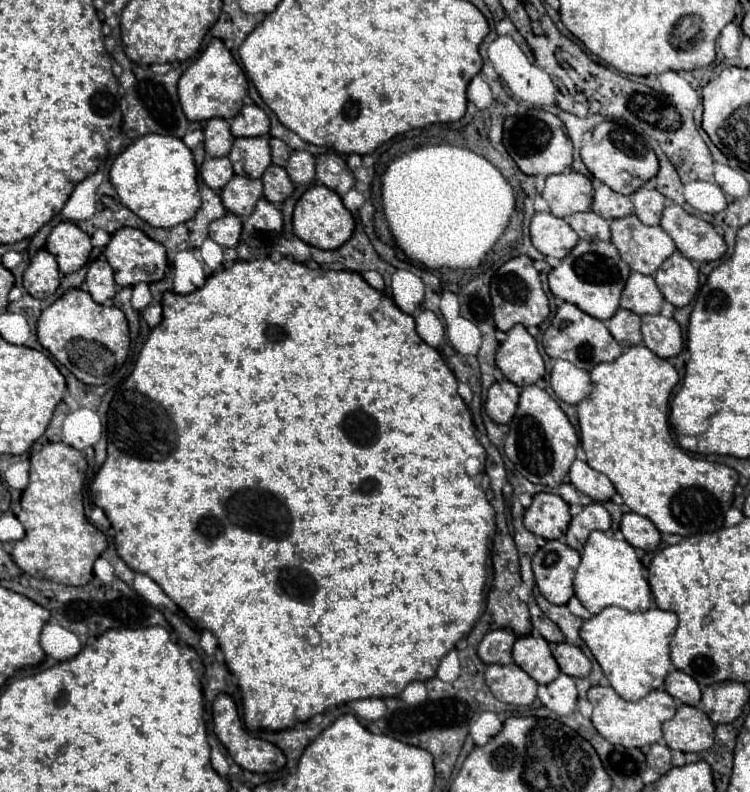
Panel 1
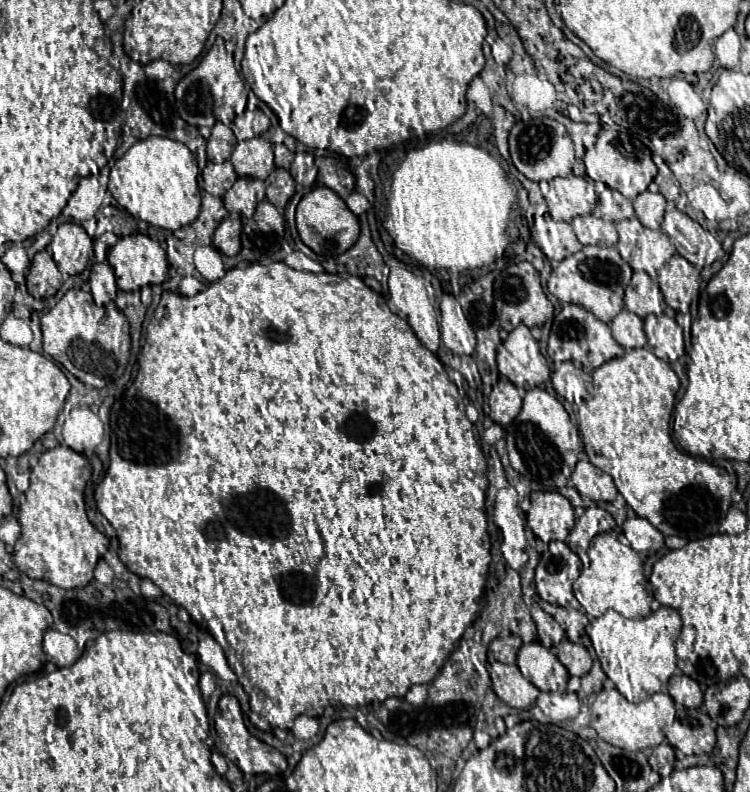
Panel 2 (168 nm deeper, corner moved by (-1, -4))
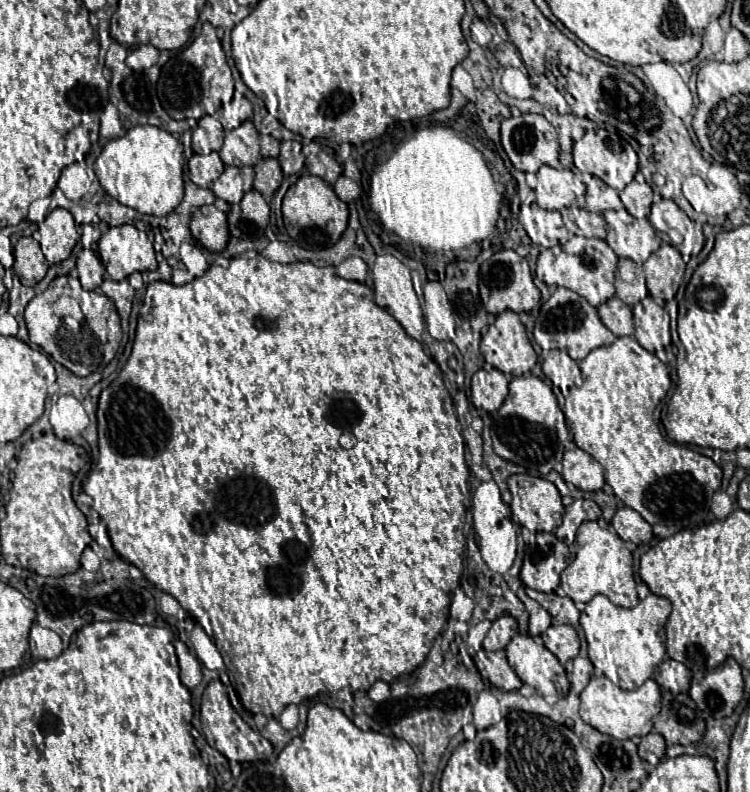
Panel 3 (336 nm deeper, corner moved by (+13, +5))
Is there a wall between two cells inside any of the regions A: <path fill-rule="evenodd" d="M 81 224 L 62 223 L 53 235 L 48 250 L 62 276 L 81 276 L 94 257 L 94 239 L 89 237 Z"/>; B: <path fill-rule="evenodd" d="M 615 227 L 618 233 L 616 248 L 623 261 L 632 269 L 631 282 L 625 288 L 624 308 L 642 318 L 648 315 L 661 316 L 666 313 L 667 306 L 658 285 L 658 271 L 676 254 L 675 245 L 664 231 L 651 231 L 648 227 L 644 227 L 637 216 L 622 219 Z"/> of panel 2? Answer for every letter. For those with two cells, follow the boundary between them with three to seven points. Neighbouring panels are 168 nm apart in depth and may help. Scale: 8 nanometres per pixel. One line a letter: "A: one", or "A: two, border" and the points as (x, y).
A: one
B: two, border (632, 272), (644, 271), (657, 282)

